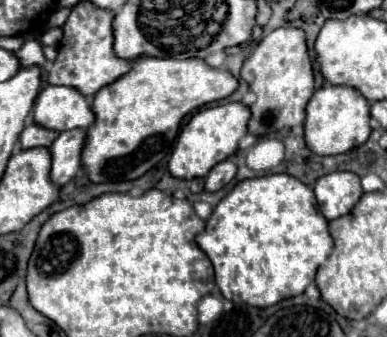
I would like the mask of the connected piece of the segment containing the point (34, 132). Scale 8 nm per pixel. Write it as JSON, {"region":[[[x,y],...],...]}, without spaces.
{"region":[[[30,122],[22,130],[20,140],[22,140],[22,148],[36,148],[36,146],[50,148],[50,144],[56,140],[56,136],[58,136],[56,130],[50,130],[50,128],[44,128],[44,126],[38,126],[38,124]]]}

